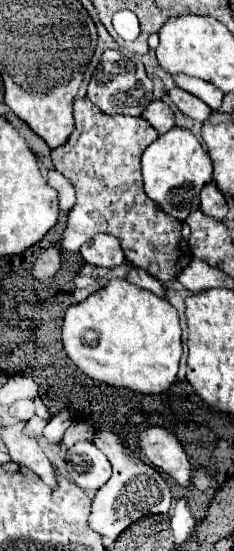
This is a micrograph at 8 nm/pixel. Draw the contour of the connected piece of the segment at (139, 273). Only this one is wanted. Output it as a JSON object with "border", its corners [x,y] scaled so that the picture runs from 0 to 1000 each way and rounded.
{"border":[[[564,486],[564,490],[538,497],[538,508],[564,512],[564,515],[581,515],[581,519],[598,519],[598,523],[615,523],[615,526],[658,530],[667,537],[701,537],[701,519],[692,519],[658,501],[641,501],[632,494],[615,494],[615,490],[598,490],[598,486]]]}

